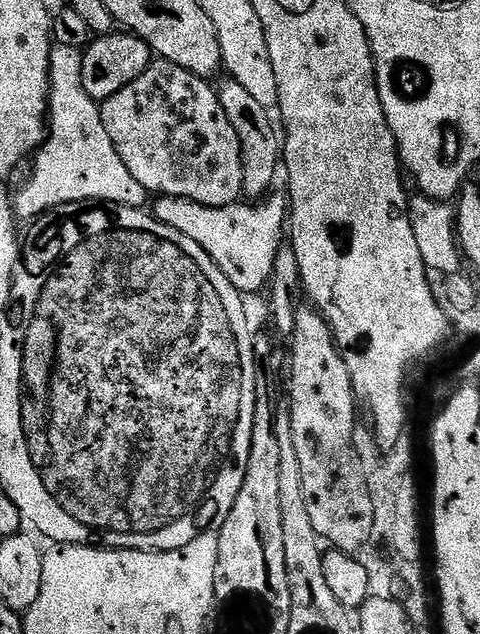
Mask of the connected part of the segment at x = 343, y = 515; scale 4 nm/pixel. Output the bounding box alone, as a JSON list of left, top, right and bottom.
[287,308,374,554]

